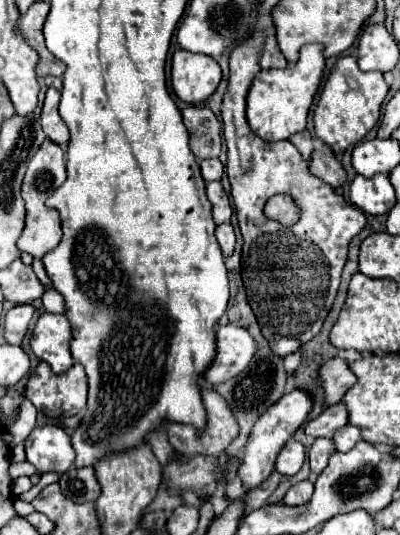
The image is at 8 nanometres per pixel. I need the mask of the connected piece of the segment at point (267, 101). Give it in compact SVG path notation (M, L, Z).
M306 45L300 49L300 59L296 61L294 67L288 65L286 69L260 71L248 91L246 119L248 119L250 129L266 141L282 141L294 133L304 131L310 105L322 83L324 69L326 69L324 47Z

